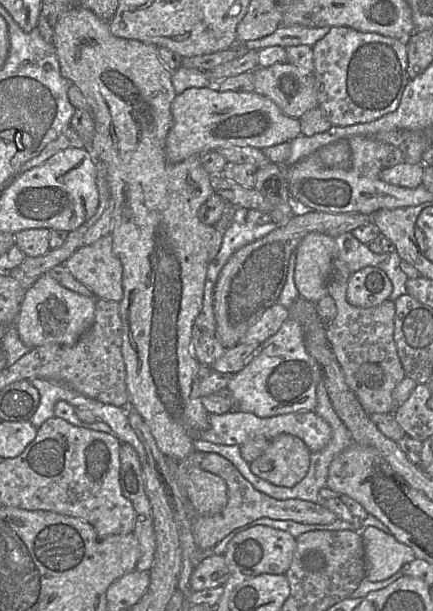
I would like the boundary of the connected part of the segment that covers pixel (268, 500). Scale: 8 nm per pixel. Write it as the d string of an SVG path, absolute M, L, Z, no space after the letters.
M195 450L183 460L169 459L169 466L170 473L177 481L188 504L190 504L187 496L188 479L193 470L200 469L218 475L227 484L228 502L221 512L211 516L201 516L195 514L192 508L193 534L198 548L203 552L212 552L212 549L229 533L264 517L275 520L291 520L303 524L330 524L338 519L336 514L326 508L324 504L301 499L281 500L259 491L231 461L217 453Z

